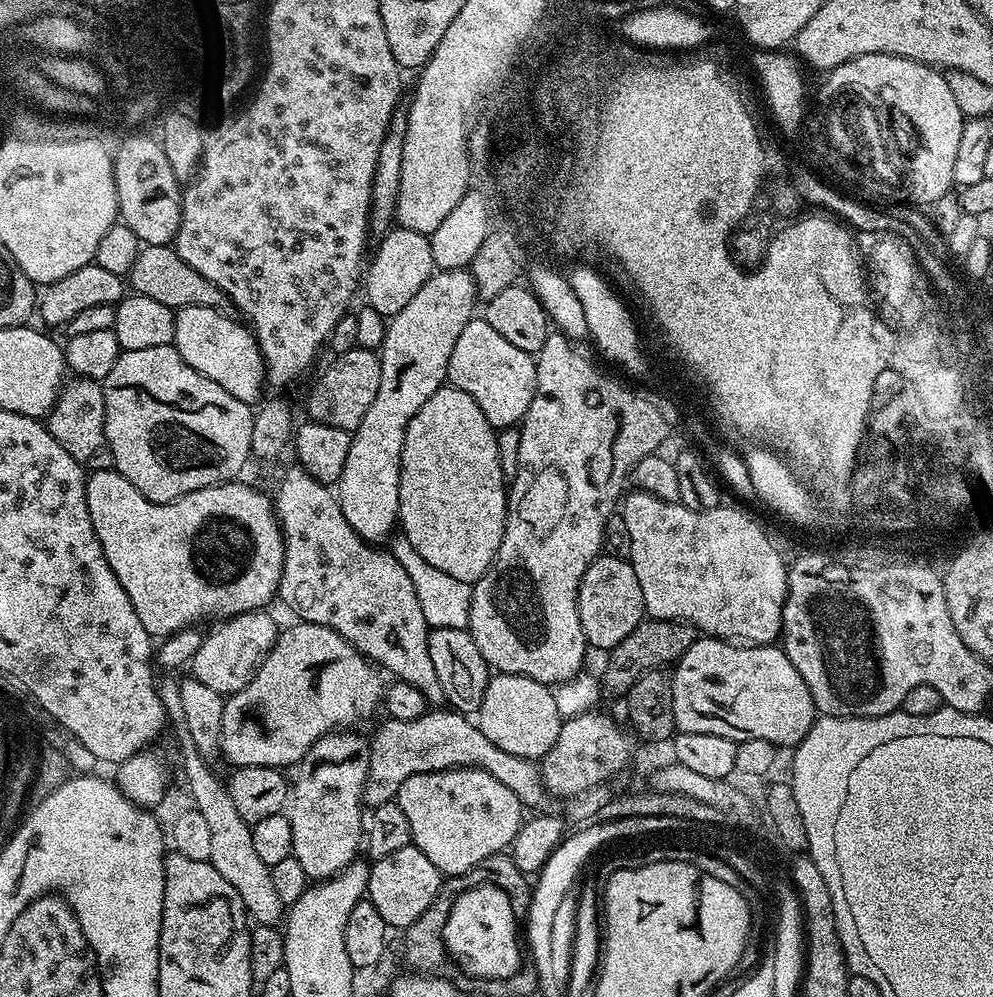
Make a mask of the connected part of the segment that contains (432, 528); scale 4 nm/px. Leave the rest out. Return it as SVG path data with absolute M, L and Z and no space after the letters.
M445 386L430 394L422 410L410 418L410 426L406 426L406 438L402 442L398 517L402 534L410 546L414 546L414 550L430 562L430 566L470 586L483 578L496 557L508 517L508 488L498 458L496 434L497 429L492 427L486 414L482 414L482 406L478 406L466 390Z

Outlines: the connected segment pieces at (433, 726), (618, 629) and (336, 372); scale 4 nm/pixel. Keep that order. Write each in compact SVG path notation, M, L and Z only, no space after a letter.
M429 710L425 716L418 718L414 722L398 722L391 718L385 719L385 724L376 732L376 737L371 737L370 751L368 754L368 785L364 787L363 803L368 806L385 804L396 799L398 790L406 778L414 774L426 774L427 772L444 772L447 768L480 768L486 774L498 778L502 786L509 790L514 790L514 794L519 798L521 805L528 810L536 810L546 797L544 783L540 781L540 770L535 760L518 758L516 754L506 754L465 713L455 710L440 712L444 710Z
M601 554L596 561L582 574L582 582L578 586L578 618L582 618L582 632L586 634L589 645L593 649L604 648L611 650L645 619L644 599L642 598L642 586L638 582L638 574L634 574L634 566L631 559L622 556L609 556Z
M351 348L335 357L336 361L320 376L320 381L312 388L308 396L308 412L317 424L334 426L347 432L356 431L358 422L366 415L370 402L374 402L374 394L378 394L380 381L380 357L373 349Z

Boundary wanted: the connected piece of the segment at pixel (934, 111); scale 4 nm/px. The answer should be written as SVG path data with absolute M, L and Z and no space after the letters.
M881 52L862 54L852 61L856 63L856 84L880 88L880 92L900 108L900 112L908 112L907 127L912 127L920 139L920 153L910 161L910 167L916 172L910 200L916 206L933 206L943 195L953 191L954 158L957 157L966 121L962 110L958 110L958 98L954 98L950 90L947 75L930 64Z

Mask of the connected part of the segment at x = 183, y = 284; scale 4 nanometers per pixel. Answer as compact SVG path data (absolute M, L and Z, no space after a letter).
M150 244L141 247L130 273L130 288L135 295L154 298L154 302L162 302L162 306L173 310L186 306L206 306L218 310L224 316L232 316L234 312L231 298L218 286L214 286L210 278L202 278L198 270L182 262L175 247L167 244Z

